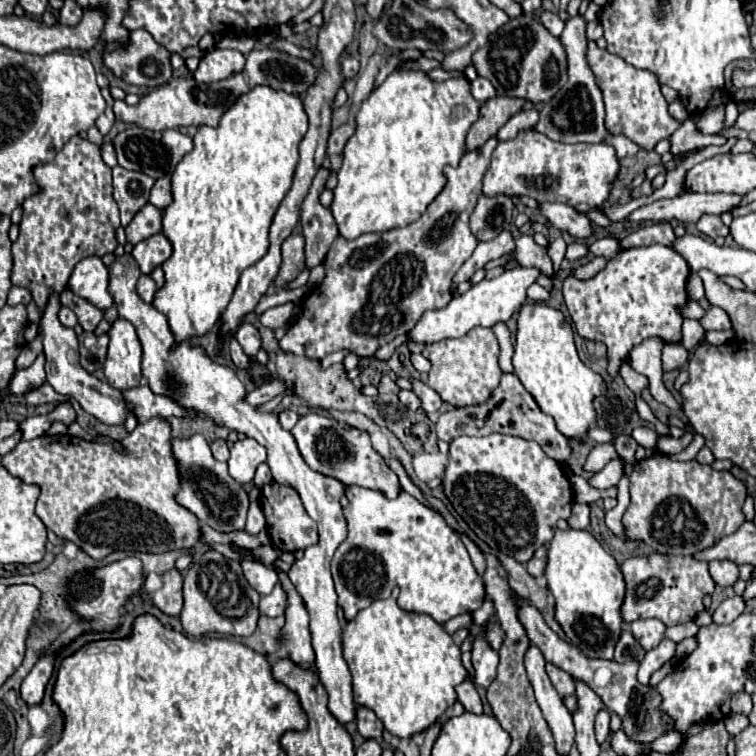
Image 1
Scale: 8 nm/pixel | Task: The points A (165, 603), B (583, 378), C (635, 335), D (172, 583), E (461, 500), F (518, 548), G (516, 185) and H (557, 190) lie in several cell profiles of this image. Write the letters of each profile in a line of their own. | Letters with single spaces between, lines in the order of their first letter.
A D
B
C
E F
G H

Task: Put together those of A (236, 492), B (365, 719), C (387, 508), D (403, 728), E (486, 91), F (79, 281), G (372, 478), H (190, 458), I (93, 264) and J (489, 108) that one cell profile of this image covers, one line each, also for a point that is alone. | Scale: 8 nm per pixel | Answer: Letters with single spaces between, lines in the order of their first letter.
A H
B
C
D
E
F I
G
J

